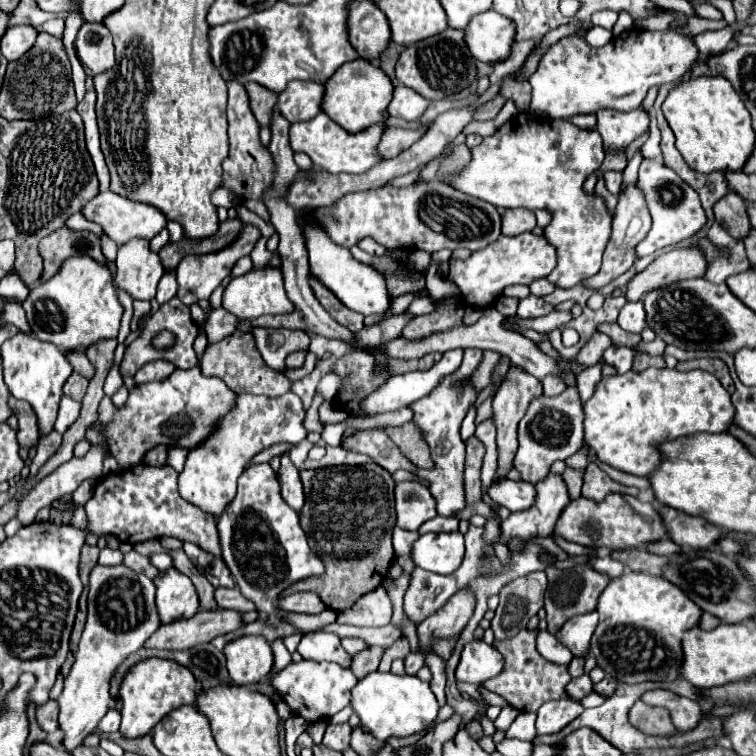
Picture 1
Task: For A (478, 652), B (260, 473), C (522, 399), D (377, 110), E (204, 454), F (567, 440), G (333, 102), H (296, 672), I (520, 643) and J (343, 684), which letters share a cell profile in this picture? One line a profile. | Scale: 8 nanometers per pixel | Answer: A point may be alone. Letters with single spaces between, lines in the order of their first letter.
A
B
C
D G
E
F
H J
I

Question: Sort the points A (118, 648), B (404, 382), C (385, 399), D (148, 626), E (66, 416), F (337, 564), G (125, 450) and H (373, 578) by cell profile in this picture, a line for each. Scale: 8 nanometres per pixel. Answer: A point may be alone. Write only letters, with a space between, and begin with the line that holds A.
A D
B C
E
F H
G

